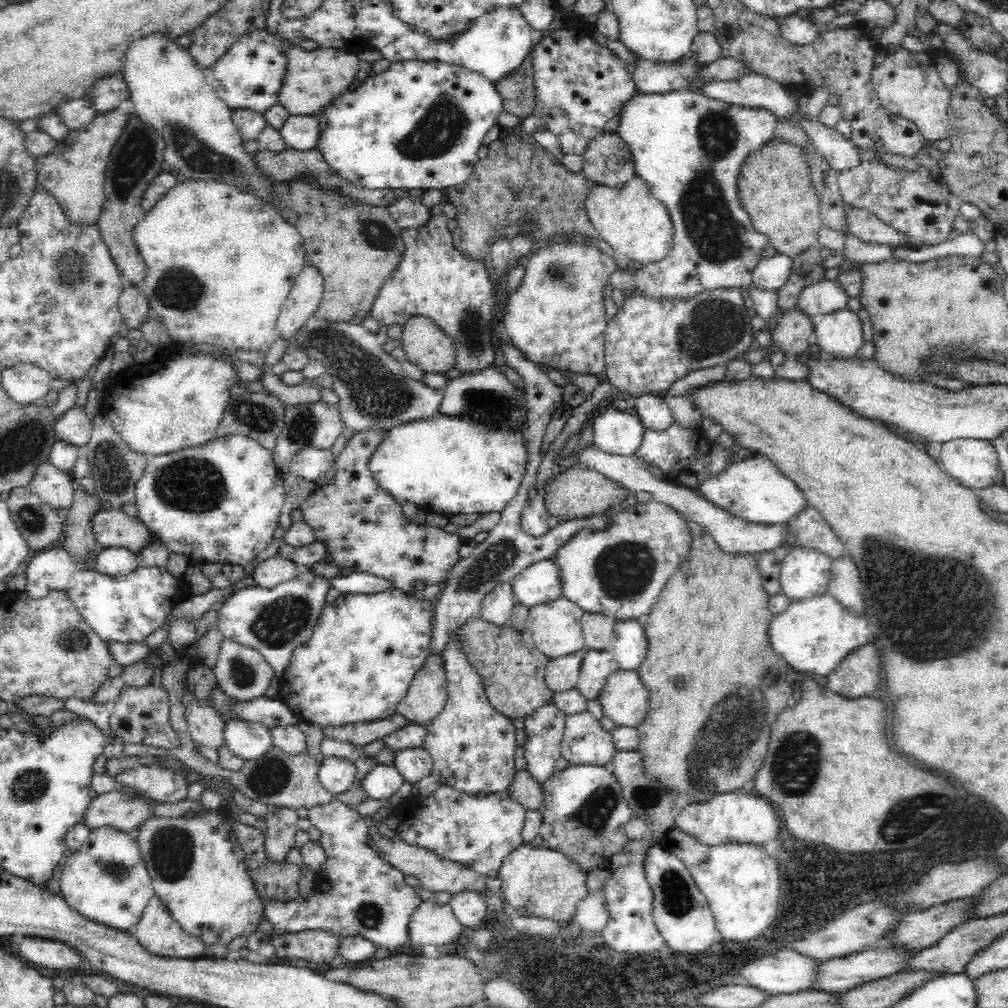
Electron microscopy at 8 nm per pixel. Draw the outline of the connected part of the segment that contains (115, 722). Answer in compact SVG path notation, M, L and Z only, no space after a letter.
M162 684L142 685L142 688L135 688L134 685L126 686L120 692L118 700L110 705L110 729L122 738L126 744L148 745L154 748L172 750L180 746L180 736L174 731L170 724L169 712L170 698L165 686Z

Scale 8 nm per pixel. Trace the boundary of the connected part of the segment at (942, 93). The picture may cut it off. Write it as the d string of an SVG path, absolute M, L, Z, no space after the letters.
M898 46L894 54L886 53L884 61L873 68L871 79L879 102L888 112L914 122L922 136L928 140L934 142L949 138L947 110L951 89L946 88L942 82L933 57L924 51L912 54Z

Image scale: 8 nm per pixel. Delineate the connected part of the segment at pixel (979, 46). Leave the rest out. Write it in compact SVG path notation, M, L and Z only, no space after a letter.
M964 12L962 20L955 26L955 30L967 39L967 42L983 54L992 54L1002 47L1004 42L1002 35L992 27L986 17L978 13Z

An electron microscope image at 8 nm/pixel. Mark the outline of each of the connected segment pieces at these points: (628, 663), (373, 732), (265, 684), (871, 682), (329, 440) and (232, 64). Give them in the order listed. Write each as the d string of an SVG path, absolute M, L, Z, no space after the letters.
M636 619L617 621L608 648L620 670L636 671L644 662L648 641L645 628Z
M383 719L368 723L348 724L346 726L330 726L330 728L324 728L322 733L328 738L364 746L378 740L378 738L383 739L388 734L391 734L394 726L391 725L390 721L390 719Z
M224 639L219 642L219 656L214 674L219 687L224 694L240 703L265 696L271 680L275 677L273 669L256 649L250 648L233 640Z
M872 643L854 649L841 664L828 674L824 685L838 696L873 696L878 690L882 671L882 655Z
M314 402L314 404L300 404L300 406L286 406L283 414L283 427L275 442L273 458L280 473L289 472L289 464L294 455L302 448L314 447L330 449L340 433L345 433L345 424L342 422L341 412L336 406L330 406L326 402Z
M266 28L248 29L232 45L232 48L208 72L210 86L230 109L252 109L263 113L278 103L278 92L286 72L286 52L290 42L280 38L280 32L268 32Z

